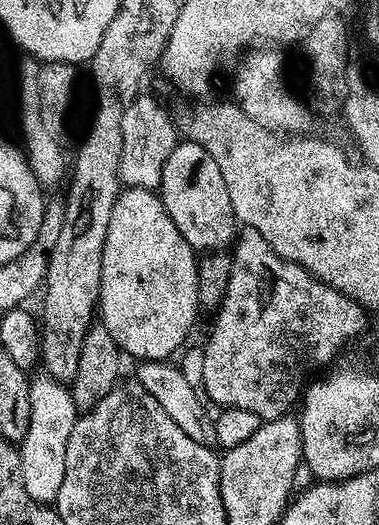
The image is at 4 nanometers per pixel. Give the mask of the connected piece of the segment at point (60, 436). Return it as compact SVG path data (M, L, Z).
M48 374L36 375L31 381L31 416L29 428L19 444L20 475L23 476L24 488L37 503L54 503L59 487L63 484L66 472L67 441L79 417L74 406L72 391L62 382L57 382Z

